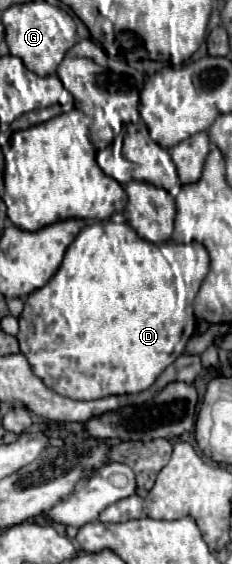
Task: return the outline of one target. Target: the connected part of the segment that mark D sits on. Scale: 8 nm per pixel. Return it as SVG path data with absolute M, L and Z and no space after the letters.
M103 220L103 222L89 224L79 232L75 242L67 248L65 258L63 258L59 270L55 272L55 276L43 288L39 288L37 292L31 292L27 296L25 308L19 316L19 334L17 334L21 352L29 360L33 372L43 380L43 384L47 384L47 388L51 388L53 392L57 392L61 396L73 398L73 400L99 400L99 398L107 398L107 396L115 396L115 394L143 392L159 378L159 374L169 364L173 364L183 354L189 338L195 334L195 316L191 316L193 314L191 304L193 304L193 298L199 292L199 286L201 286L203 278L207 276L207 272L209 272L209 254L207 254L203 244L198 242L189 244L167 242L167 244L157 246L157 244L152 244L137 236L137 232L127 222L117 224L111 220Z

